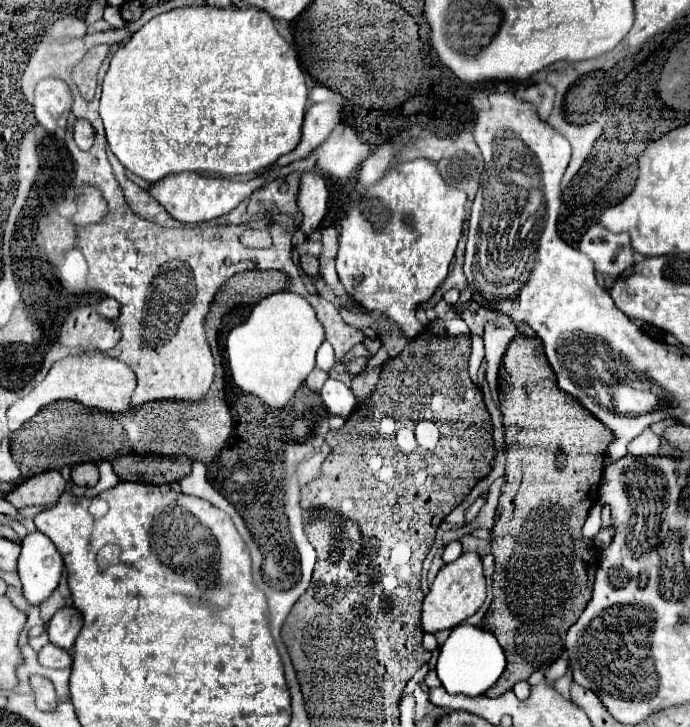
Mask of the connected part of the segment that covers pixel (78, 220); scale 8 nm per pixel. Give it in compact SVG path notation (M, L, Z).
M85 189L77 197L77 213L71 217L75 225L89 225L93 221L101 219L101 213L105 213L105 201L101 201L99 193L93 193L93 189Z

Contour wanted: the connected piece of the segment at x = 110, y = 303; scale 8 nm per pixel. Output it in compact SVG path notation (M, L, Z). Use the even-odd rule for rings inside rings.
M103 299L103 301L99 303L97 311L99 311L103 317L111 319L111 321L115 321L115 319L119 317L119 305L117 305L115 299Z

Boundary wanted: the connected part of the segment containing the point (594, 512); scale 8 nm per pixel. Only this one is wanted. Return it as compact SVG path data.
M595 503L593 507L591 507L591 511L589 511L589 517L587 517L587 521L585 521L585 525L583 525L583 539L589 543L589 545L593 545L593 539L595 539L595 535L599 533L599 529L601 529L601 503Z

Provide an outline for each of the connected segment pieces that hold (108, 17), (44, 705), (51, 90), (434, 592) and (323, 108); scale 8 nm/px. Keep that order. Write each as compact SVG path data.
M108 5L104 10L103 18L113 28L125 28L128 23L121 18L118 9Z
M33 675L31 687L35 693L35 703L41 711L55 709L55 689L53 689L53 683L49 679L45 679L41 675Z
M43 79L35 89L33 113L37 121L49 131L67 127L67 119L71 113L71 91L61 79Z
M461 553L459 559L453 563L447 563L437 573L429 595L423 601L423 629L427 633L437 633L443 629L453 629L467 617L471 617L485 601L487 589L485 589L485 575L479 553Z
M325 101L325 103L311 105L305 115L301 143L297 145L297 149L293 149L285 157L281 157L275 165L289 165L293 161L299 161L299 159L305 159L307 155L311 155L331 135L331 131L337 127L339 119L341 119L341 115L339 115L339 107L335 103Z

